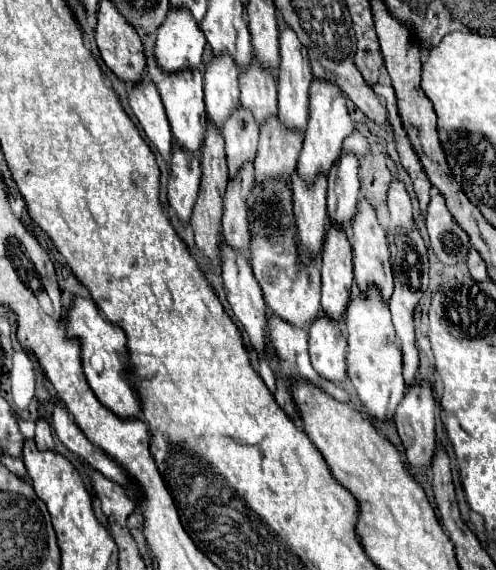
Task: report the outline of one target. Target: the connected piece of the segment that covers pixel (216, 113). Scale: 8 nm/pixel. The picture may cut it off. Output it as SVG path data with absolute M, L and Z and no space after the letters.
M210 51L210 57L202 61L202 71L208 117L218 125L218 129L222 129L222 121L226 121L226 115L230 115L238 107L238 67L234 65L234 59L230 55L214 55Z

